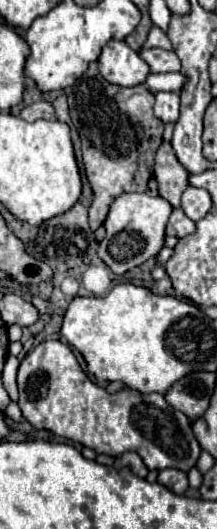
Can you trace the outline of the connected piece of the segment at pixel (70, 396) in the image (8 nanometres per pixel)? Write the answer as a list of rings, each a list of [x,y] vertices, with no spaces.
[[[43,341],[31,353],[27,353],[27,357],[19,365],[17,383],[19,383],[19,407],[23,411],[23,417],[37,429],[43,427],[47,431],[53,431],[55,435],[91,447],[97,453],[113,457],[119,457],[125,451],[137,451],[149,469],[177,467],[189,471],[199,459],[201,447],[191,431],[191,421],[185,413],[173,409],[159,393],[143,395],[135,389],[121,389],[117,393],[109,393],[107,389],[95,385],[81,369],[69,345],[61,341]]]

